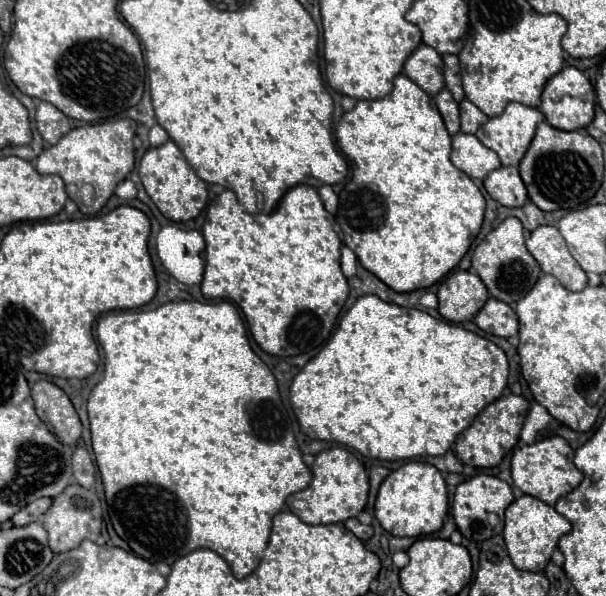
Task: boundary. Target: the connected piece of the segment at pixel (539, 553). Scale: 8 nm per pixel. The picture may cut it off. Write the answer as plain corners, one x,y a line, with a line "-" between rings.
520,496
506,508
502,534
504,534
504,542
512,558
512,564
516,568
530,570
530,572
544,572
552,552
558,546
560,536
568,534
570,530
572,530
572,524
564,516
560,516
552,506
544,504
534,496

